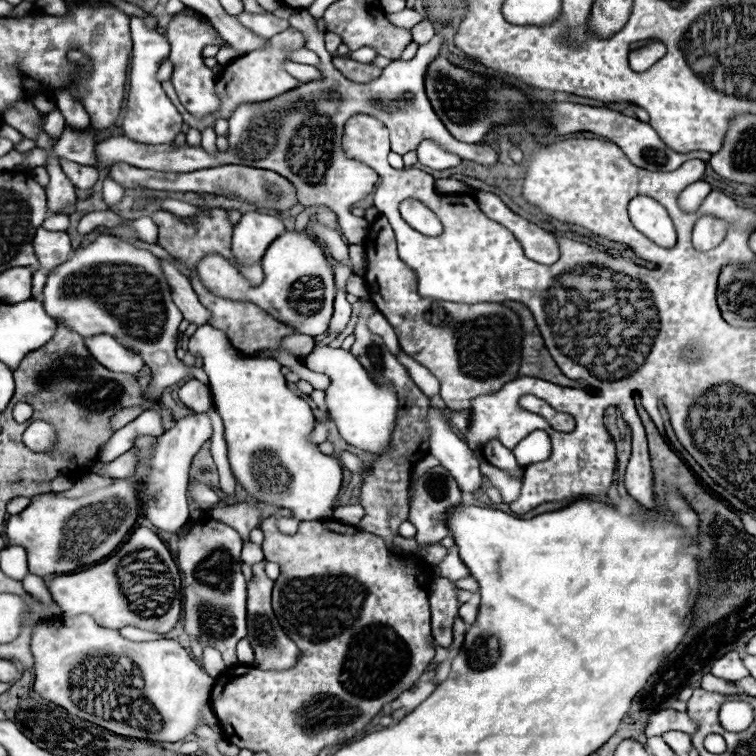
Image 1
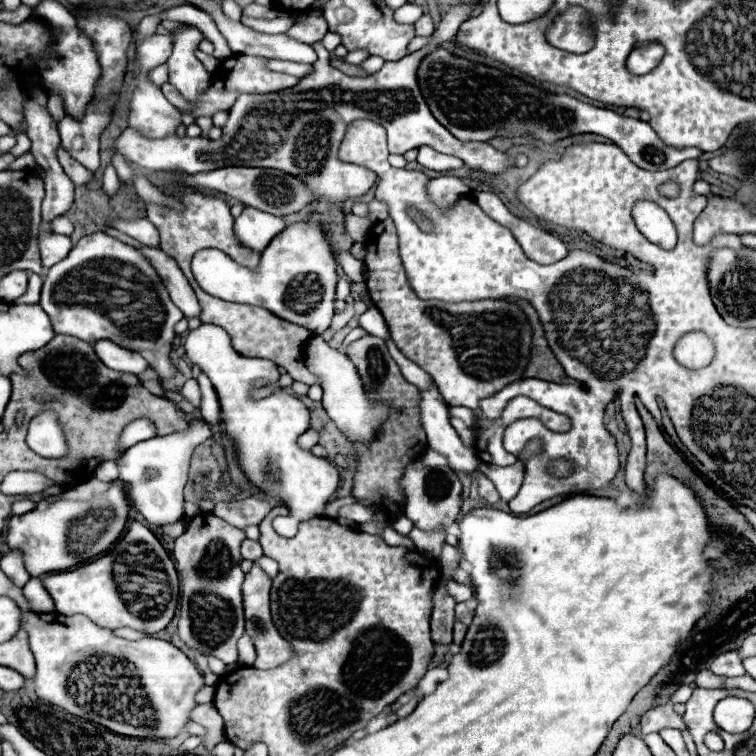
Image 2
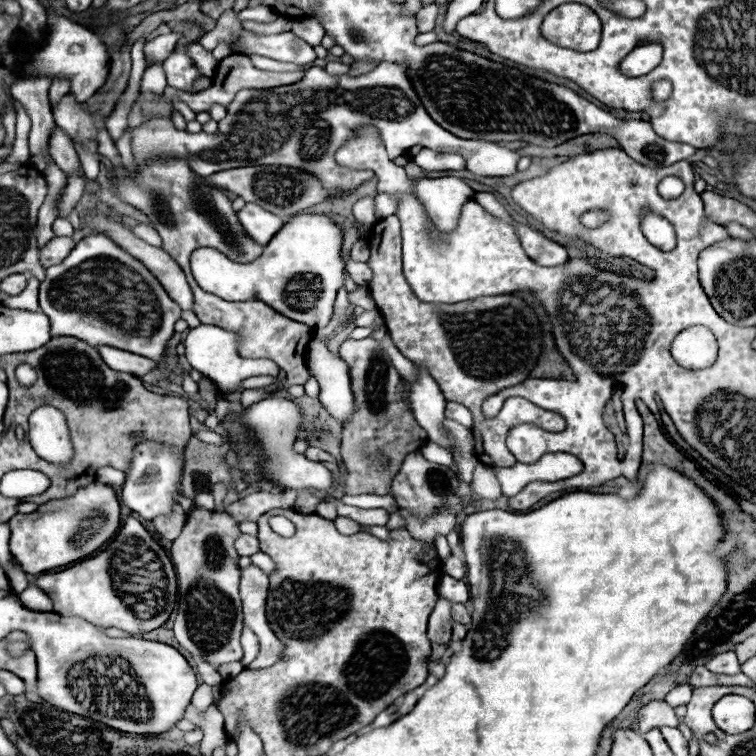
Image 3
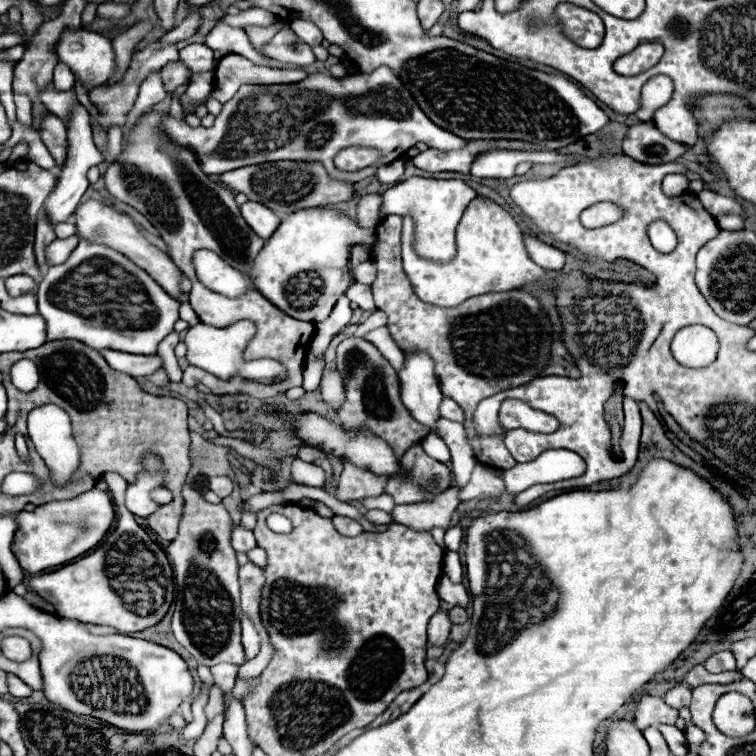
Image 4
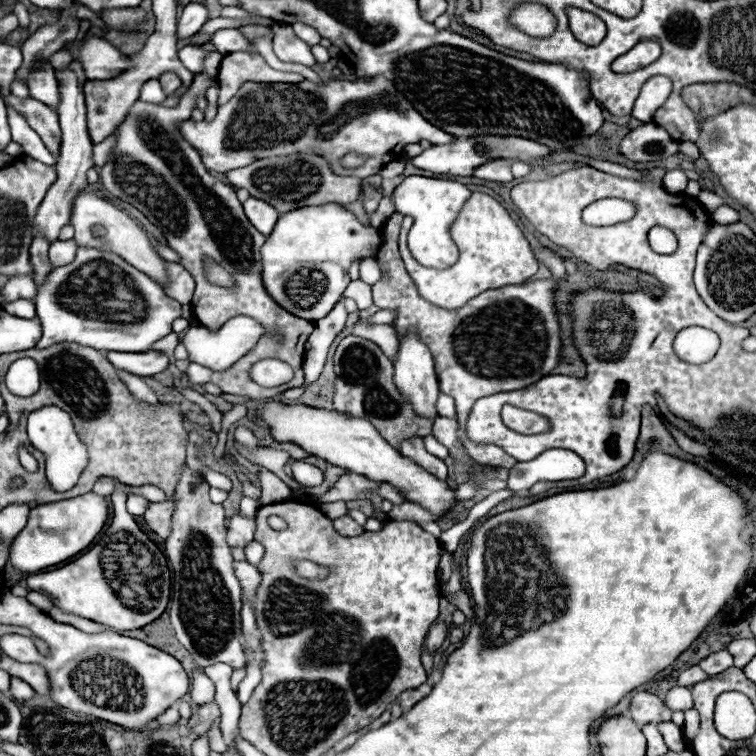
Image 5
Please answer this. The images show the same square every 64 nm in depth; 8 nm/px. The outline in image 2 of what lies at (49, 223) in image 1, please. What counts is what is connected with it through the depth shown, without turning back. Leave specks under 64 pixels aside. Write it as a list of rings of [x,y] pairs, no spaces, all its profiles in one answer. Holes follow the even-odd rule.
[[[58,216],[58,218],[54,218],[54,222],[50,222],[50,230],[56,234],[70,236],[72,234],[72,222],[66,216]]]

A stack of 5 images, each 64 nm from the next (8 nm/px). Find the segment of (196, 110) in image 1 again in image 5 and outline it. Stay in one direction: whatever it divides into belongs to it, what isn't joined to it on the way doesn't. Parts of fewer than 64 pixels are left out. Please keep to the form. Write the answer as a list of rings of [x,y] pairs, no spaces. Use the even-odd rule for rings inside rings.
[[[166,72],[158,80],[160,80],[160,84],[162,84],[162,88],[164,88],[166,94],[174,94],[182,86],[182,80],[178,78],[176,72]]]

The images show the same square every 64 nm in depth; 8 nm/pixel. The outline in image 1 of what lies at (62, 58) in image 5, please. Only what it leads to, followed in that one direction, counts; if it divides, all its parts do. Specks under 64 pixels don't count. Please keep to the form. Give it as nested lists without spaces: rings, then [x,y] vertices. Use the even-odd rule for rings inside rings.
[[[58,108],[46,116],[44,130],[46,130],[46,134],[48,134],[50,138],[54,138],[54,140],[58,140],[58,138],[62,136],[62,130],[64,130],[64,118],[62,118],[62,114],[60,114]]]

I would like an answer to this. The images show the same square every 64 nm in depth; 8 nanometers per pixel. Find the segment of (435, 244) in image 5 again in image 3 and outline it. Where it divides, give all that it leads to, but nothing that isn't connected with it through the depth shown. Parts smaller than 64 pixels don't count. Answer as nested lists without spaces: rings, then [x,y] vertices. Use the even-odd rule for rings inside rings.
[[[456,177],[422,178],[414,188],[416,196],[426,206],[436,234],[446,234],[458,222],[458,210],[464,202],[472,200],[474,190]],[[378,194],[378,196],[374,198],[374,212],[376,212],[376,218],[378,218],[378,220],[392,216],[392,214],[396,212],[394,198],[384,196],[384,194]]]

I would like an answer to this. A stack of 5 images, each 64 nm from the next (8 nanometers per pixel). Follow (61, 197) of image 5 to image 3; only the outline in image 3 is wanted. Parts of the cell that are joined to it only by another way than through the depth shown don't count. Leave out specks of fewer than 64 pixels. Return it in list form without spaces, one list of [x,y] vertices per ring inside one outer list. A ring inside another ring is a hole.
[[[68,176],[68,186],[66,186],[66,192],[62,194],[62,202],[60,202],[60,210],[62,210],[60,216],[66,216],[76,206],[76,202],[82,196],[84,182],[86,182],[86,178],[82,178],[82,176]]]

